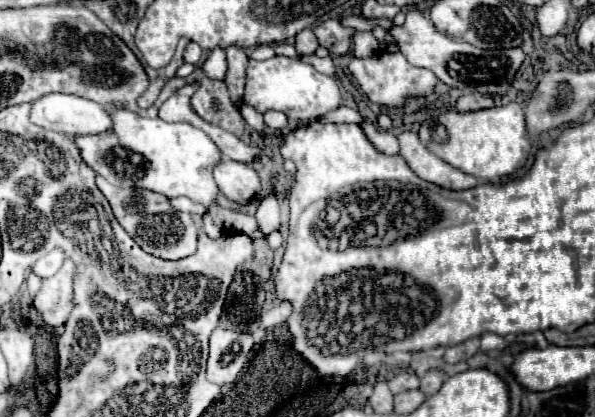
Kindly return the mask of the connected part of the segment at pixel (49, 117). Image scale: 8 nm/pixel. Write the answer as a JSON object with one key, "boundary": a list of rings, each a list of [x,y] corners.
{"boundary":[[[47,94],[39,100],[33,102],[33,110],[31,110],[31,122],[47,128],[47,130],[55,130],[55,132],[63,132],[67,136],[89,136],[89,134],[101,134],[101,132],[109,132],[113,128],[113,120],[109,116],[109,112],[87,98],[81,96],[71,96],[71,94]]]}

